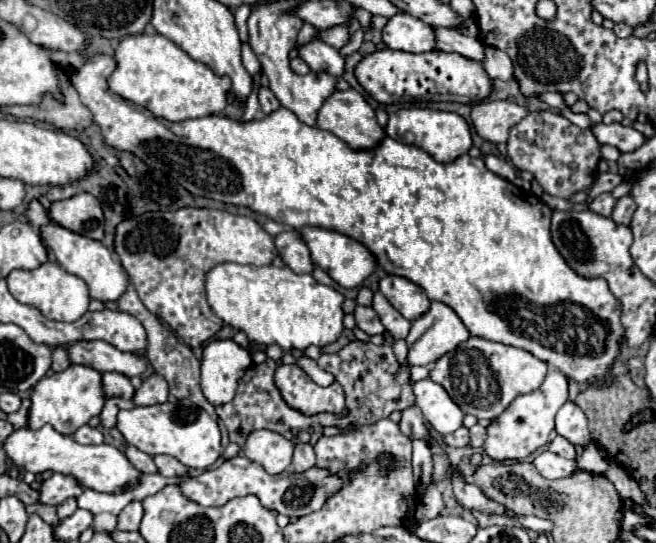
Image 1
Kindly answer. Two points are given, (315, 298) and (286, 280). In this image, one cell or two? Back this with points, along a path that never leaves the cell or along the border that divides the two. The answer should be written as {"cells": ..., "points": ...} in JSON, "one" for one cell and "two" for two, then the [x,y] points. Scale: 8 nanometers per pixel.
{"cells":"one","points":[[298,302]]}

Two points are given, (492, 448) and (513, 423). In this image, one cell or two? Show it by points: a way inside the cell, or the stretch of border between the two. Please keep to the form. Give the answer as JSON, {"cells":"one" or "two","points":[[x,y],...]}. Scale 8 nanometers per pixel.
{"cells":"one","points":[[503,438]]}

